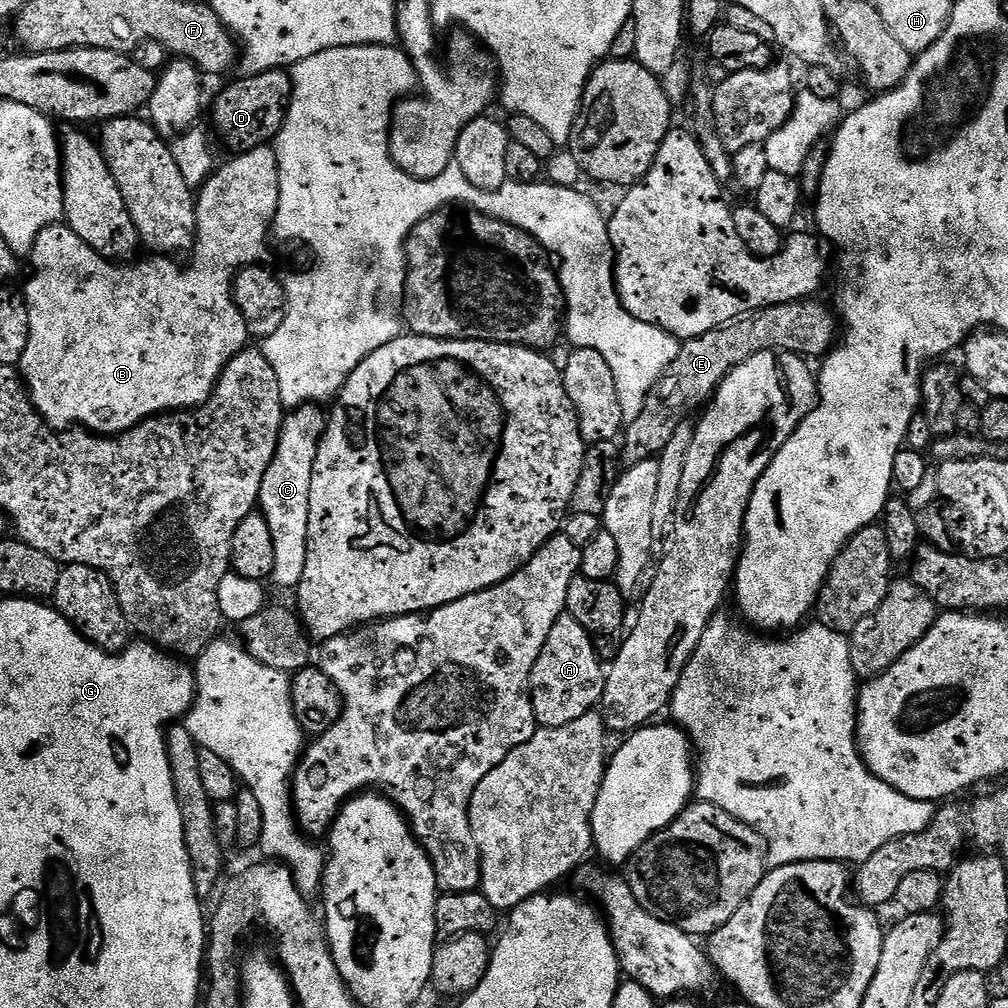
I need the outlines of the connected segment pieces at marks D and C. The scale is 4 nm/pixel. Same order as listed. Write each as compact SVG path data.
M266 68L263 72L241 75L241 80L228 84L216 96L212 104L212 124L216 127L215 139L229 148L229 153L239 154L255 148L271 145L282 130L284 119L288 113L288 103L292 101L292 78L285 69Z
M304 402L284 417L284 429L276 457L270 462L270 470L262 478L259 511L263 512L274 534L276 570L274 581L280 588L295 589L302 582L302 570L306 570L308 549L308 511L310 510L310 478L314 474L314 462L318 454L320 439L326 427L326 412L315 408L315 403Z

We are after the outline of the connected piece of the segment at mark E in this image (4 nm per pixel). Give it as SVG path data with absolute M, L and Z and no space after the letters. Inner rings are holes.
M797 298L785 304L775 304L769 308L763 308L752 312L749 316L739 316L731 320L729 324L721 328L710 330L701 336L695 336L683 341L678 350L678 358L670 362L670 366L664 371L664 377L648 391L646 402L642 406L642 414L634 418L623 429L622 432L622 460L625 465L646 462L647 460L659 457L662 450L666 450L674 430L682 425L684 420L689 419L693 414L699 413L716 395L717 388L721 382L731 374L742 362L754 358L759 352L793 352L796 356L805 358L823 358L832 351L838 340L838 316L824 304L819 304L816 298Z

